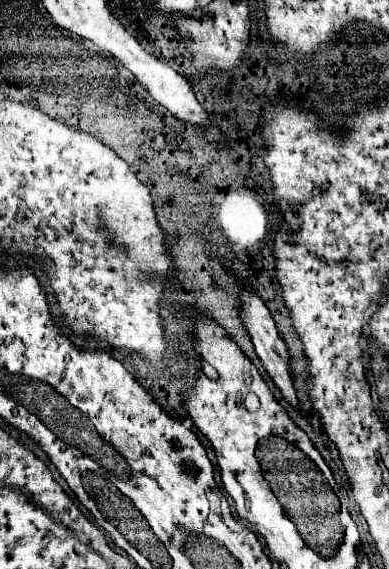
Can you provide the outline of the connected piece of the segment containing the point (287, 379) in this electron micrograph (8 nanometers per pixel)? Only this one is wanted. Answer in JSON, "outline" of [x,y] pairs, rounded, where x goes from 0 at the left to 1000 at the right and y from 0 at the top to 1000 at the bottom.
{"outline":[[[627,511],[627,515],[617,518],[617,529],[622,529],[622,536],[617,536],[617,543],[622,543],[622,561],[627,561],[627,568],[632,568],[632,575],[638,575],[643,589],[648,589],[653,613],[658,613],[658,620],[663,620],[663,627],[668,627],[679,649],[689,652],[689,659],[694,659],[694,666],[704,670],[704,677],[725,687],[730,701],[735,701],[751,715],[771,719],[771,701],[766,701],[766,694],[761,694],[761,677],[756,677],[756,666],[751,666],[751,656],[746,656],[746,620],[740,620],[740,606],[735,606],[730,596],[720,592],[720,585],[715,585],[715,578],[710,578],[710,571],[704,571],[704,561],[699,561],[699,554],[694,554],[694,547],[689,547],[689,540],[684,540],[658,518],[648,518],[648,515],[638,515],[638,511]]]}

